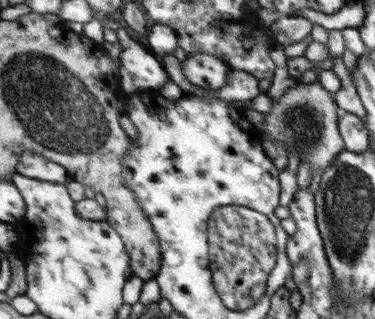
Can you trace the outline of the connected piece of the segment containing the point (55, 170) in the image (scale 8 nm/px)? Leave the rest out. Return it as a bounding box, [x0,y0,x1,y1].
[17,150,69,184]

